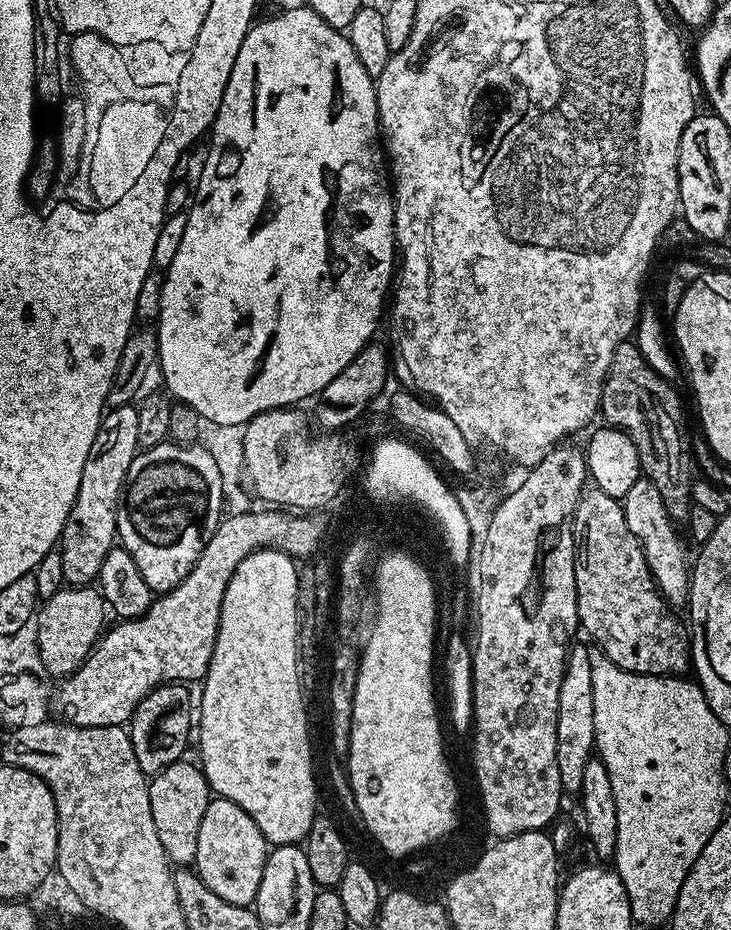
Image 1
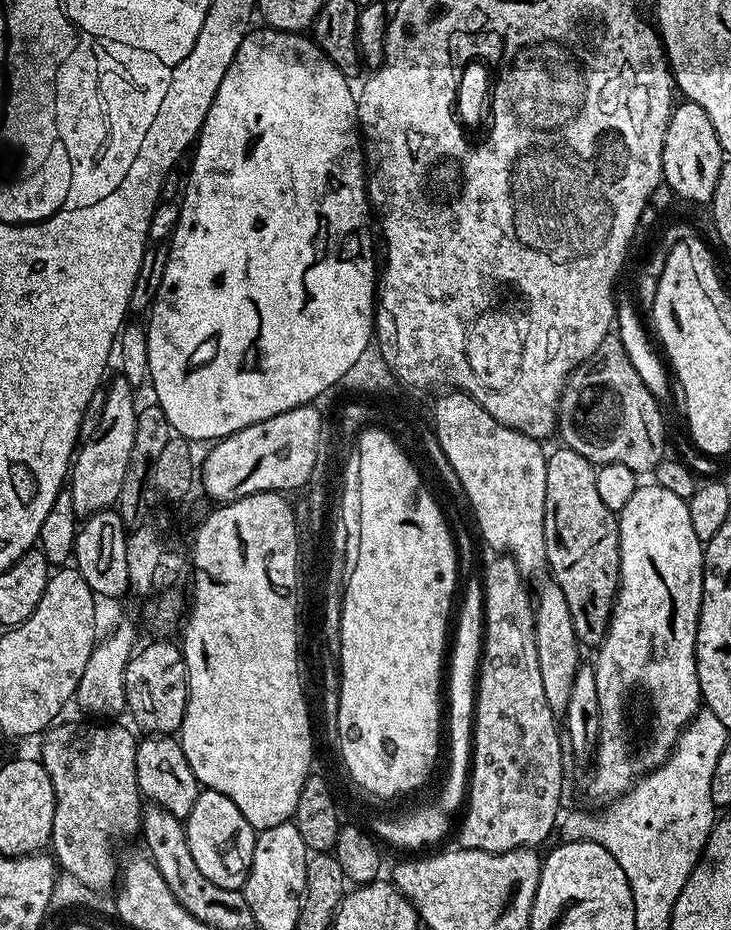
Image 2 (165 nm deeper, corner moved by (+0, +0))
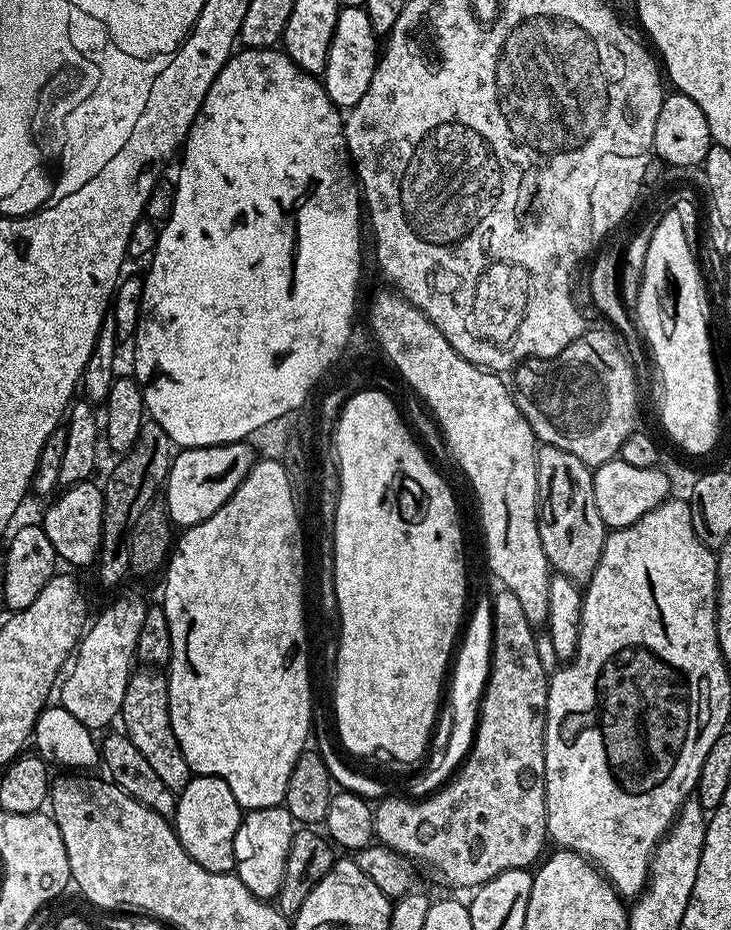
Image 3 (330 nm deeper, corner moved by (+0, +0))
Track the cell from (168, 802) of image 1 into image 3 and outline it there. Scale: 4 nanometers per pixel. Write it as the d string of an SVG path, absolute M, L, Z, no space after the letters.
M152 666L137 667L128 679L119 719L124 720L124 735L130 738L130 742L134 742L134 746L138 746L146 762L150 762L150 767L158 773L158 778L162 778L162 783L170 786L172 792L179 794L188 784L190 769L170 726L167 675Z

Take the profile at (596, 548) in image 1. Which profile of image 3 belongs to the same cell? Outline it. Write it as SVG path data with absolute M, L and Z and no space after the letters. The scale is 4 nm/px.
M545 444L536 449L536 477L538 478L538 534L542 538L542 550L549 565L559 575L570 578L575 584L584 586L591 580L598 562L602 558L606 529L602 514L598 514L598 502L594 502L593 469L582 460L558 446Z

